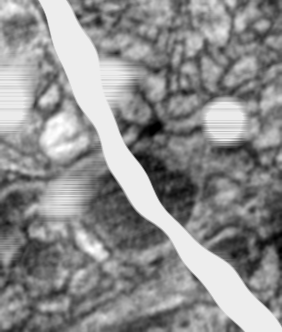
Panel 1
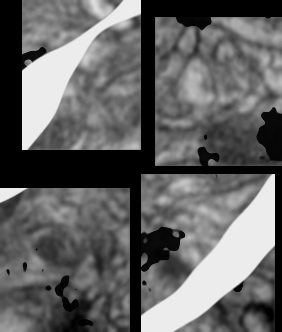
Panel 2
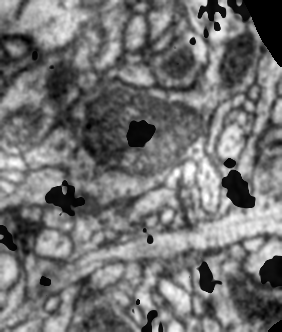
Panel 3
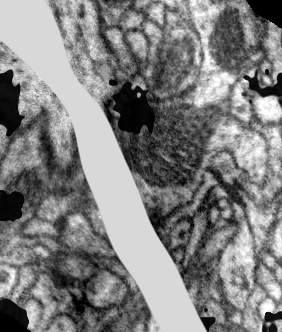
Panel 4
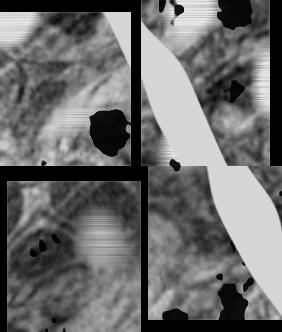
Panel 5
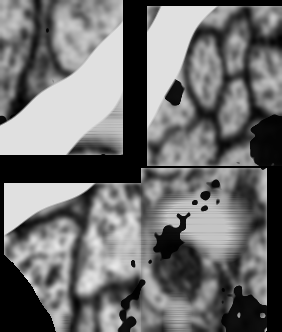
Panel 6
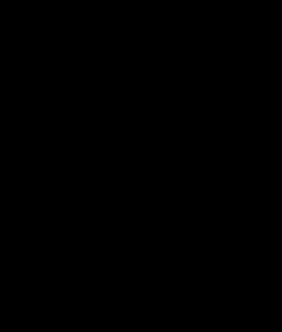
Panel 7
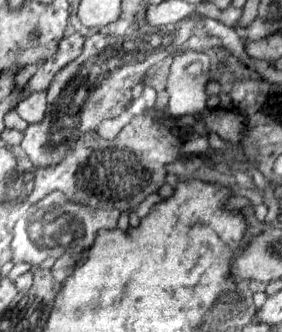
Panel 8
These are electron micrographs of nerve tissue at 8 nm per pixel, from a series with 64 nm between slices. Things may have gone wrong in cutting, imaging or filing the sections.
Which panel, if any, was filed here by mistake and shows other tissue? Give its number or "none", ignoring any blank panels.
6

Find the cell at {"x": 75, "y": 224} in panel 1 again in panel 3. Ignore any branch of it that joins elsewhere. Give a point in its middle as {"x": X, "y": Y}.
{"x": 138, "y": 75}

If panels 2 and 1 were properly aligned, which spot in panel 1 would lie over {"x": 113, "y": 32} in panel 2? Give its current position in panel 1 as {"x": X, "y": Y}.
{"x": 96, "y": 263}

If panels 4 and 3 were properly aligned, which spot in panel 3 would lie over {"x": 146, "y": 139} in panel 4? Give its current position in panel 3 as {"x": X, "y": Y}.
{"x": 124, "y": 121}

